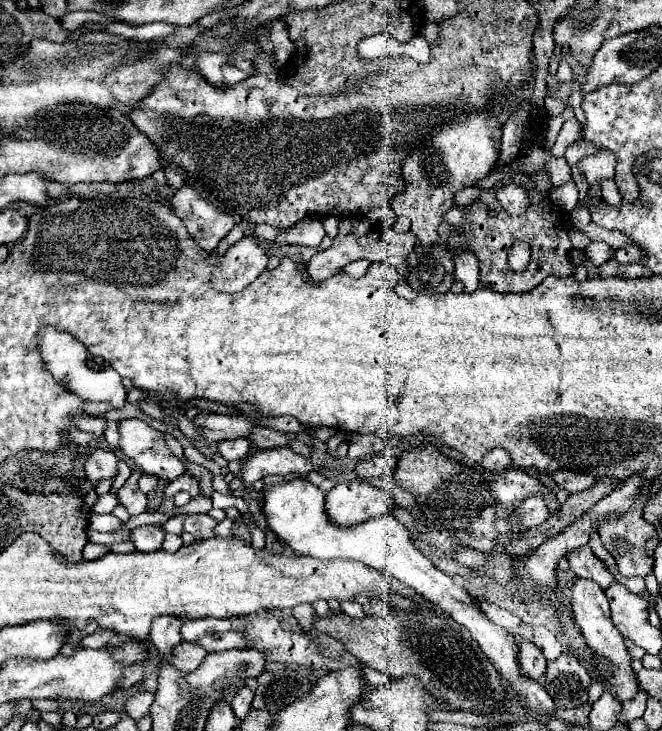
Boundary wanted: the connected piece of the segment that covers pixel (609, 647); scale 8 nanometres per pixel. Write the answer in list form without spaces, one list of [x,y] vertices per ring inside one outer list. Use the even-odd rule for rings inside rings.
[[[576,579],[572,585],[570,603],[572,603],[574,619],[580,625],[582,637],[586,639],[586,645],[598,657],[596,659],[596,671],[600,673],[606,691],[612,693],[616,697],[616,701],[620,701],[620,703],[632,701],[638,693],[638,677],[630,665],[632,655],[628,651],[628,647],[624,645],[624,635],[620,635],[620,631],[614,627],[614,623],[610,619],[610,607],[608,607],[608,599],[606,599],[604,591],[600,589],[598,583],[594,583],[590,579]]]

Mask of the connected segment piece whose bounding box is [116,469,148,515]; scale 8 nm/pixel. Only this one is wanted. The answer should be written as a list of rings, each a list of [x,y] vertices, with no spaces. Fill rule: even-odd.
[[[132,469],[132,475],[126,479],[126,483],[122,485],[122,489],[116,493],[116,499],[120,501],[120,505],[124,505],[128,509],[130,515],[138,515],[142,511],[146,511],[146,495],[142,491],[138,491],[138,479],[140,479],[140,471]]]

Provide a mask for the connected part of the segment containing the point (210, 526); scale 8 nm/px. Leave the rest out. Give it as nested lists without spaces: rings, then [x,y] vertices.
[[[186,515],[184,519],[184,531],[192,533],[198,541],[214,537],[216,521],[210,515]]]

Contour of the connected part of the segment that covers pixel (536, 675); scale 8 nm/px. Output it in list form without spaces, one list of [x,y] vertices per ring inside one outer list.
[[[516,639],[516,643],[520,645],[518,661],[522,665],[524,675],[530,675],[532,679],[540,679],[546,673],[546,657],[544,657],[544,653],[534,643],[530,643],[526,639]]]

